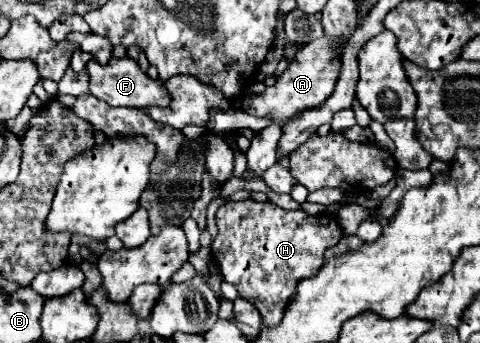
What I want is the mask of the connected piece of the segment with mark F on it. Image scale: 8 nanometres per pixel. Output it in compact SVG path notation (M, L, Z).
M112 57L108 65L100 65L98 61L90 61L86 65L88 73L90 73L90 93L102 101L106 101L112 107L168 107L170 105L170 97L168 93L164 93L164 83L160 83L158 79L150 79L144 71L140 71L140 67L136 65L136 61L132 61L130 57L124 59L116 59Z

